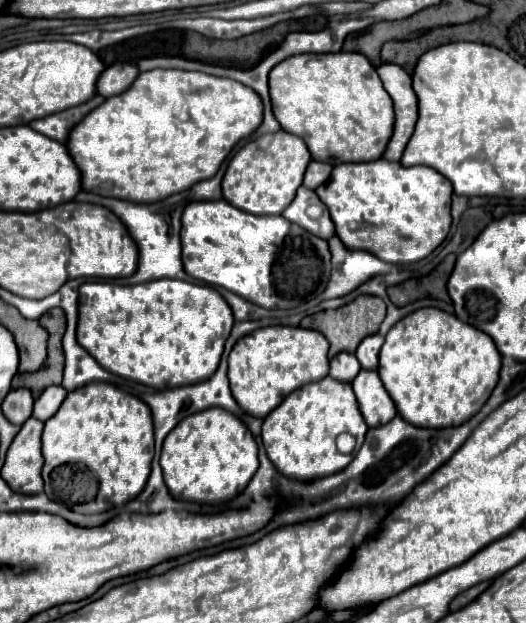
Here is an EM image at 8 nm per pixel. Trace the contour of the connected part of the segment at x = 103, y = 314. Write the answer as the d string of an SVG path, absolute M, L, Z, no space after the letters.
M154 280L136 286L114 286L86 282L78 298L78 342L108 372L136 380L154 390L170 390L208 380L220 364L224 344L234 326L230 304L208 286L196 286L182 280Z

